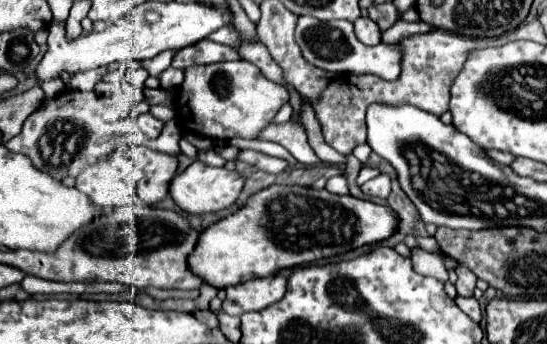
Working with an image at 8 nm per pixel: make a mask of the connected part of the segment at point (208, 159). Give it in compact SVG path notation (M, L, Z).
M205 150L199 152L199 160L205 162L207 166L225 166L225 160L215 152L215 150Z

